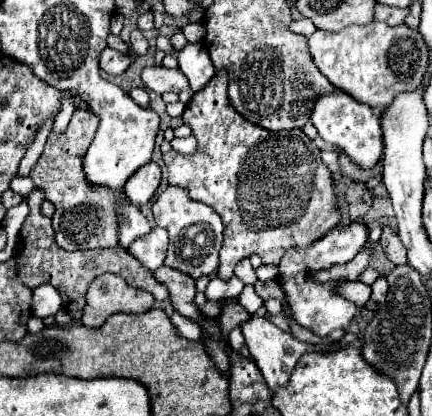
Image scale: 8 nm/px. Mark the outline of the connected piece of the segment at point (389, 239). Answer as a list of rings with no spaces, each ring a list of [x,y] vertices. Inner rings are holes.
[[[383,225],[381,229],[383,229],[383,233],[381,233],[381,247],[385,249],[387,257],[389,257],[395,265],[407,263],[405,247],[401,245],[401,239],[399,239],[397,233],[391,229],[391,225]]]

